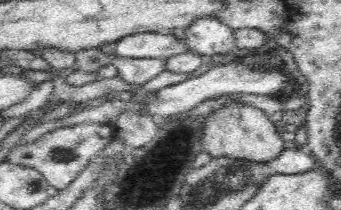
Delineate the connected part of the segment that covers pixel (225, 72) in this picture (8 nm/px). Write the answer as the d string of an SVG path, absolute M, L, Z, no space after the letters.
M227 63L226 65L213 66L208 71L198 77L187 79L180 83L170 85L164 89L158 90L158 97L147 102L141 103L150 109L152 114L157 118L171 116L171 114L179 114L187 112L195 108L205 100L217 98L224 94L272 94L277 92L279 88L283 88L283 77L277 71L257 71L257 69L245 69L241 64Z

